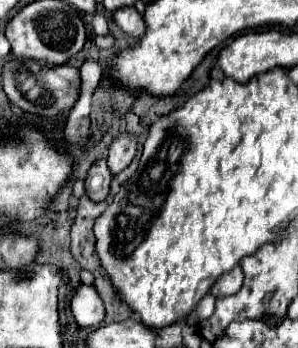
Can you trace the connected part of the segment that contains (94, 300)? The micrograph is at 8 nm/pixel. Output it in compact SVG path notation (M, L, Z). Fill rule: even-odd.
M80 283L70 299L70 309L80 327L98 327L104 319L104 303L96 289Z

